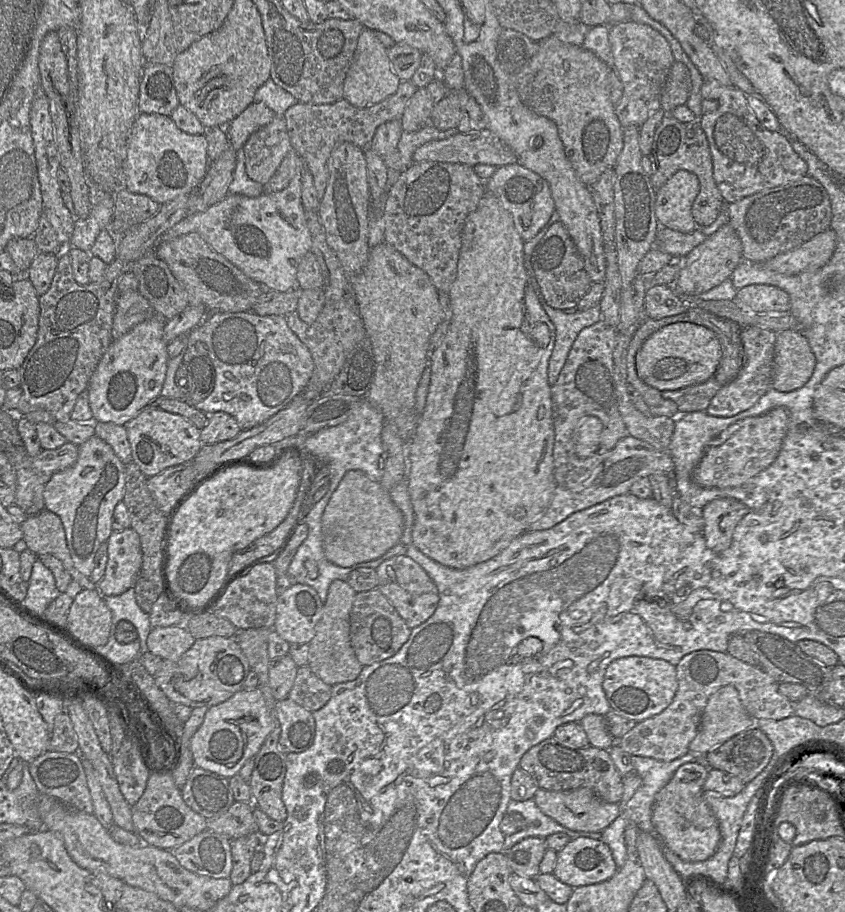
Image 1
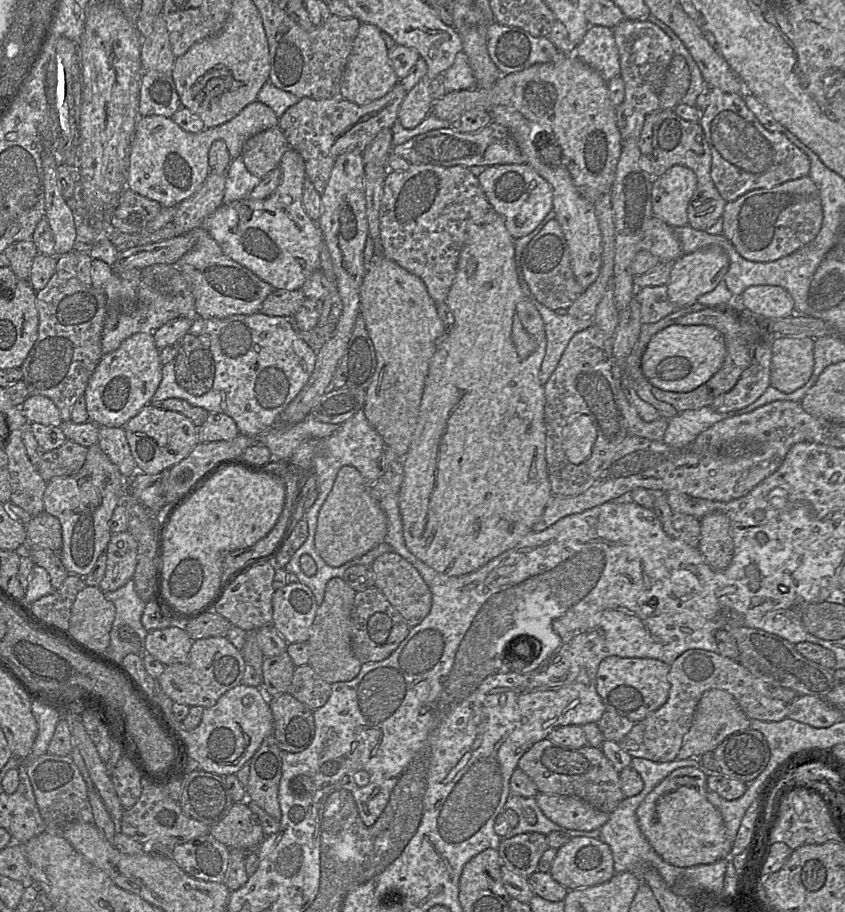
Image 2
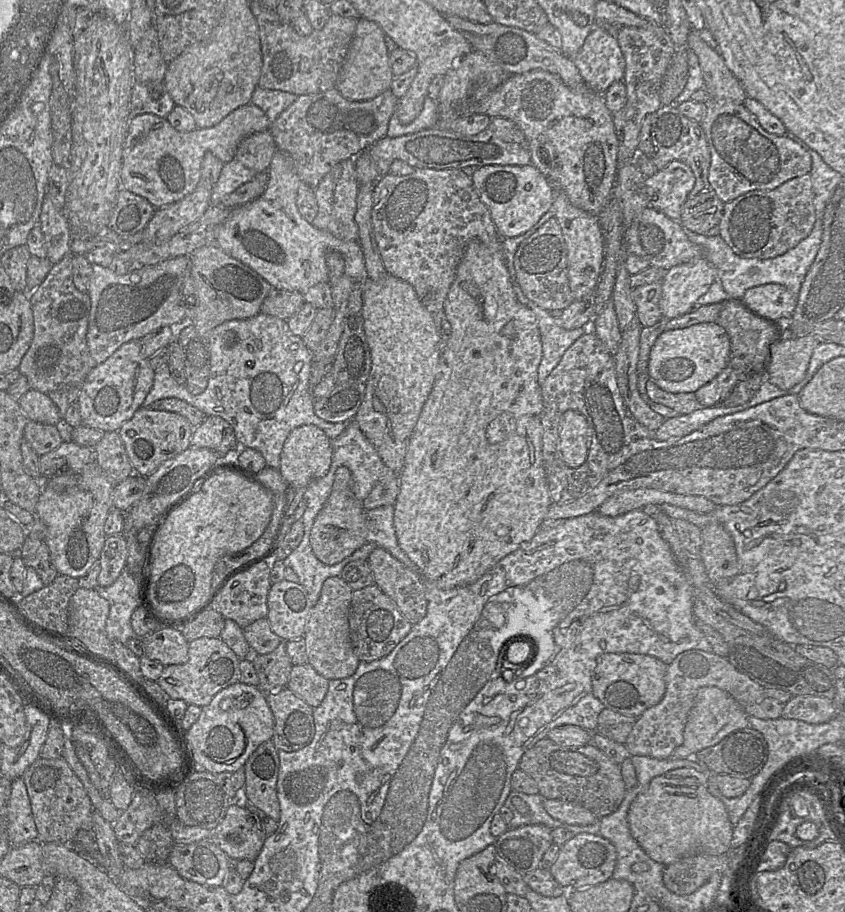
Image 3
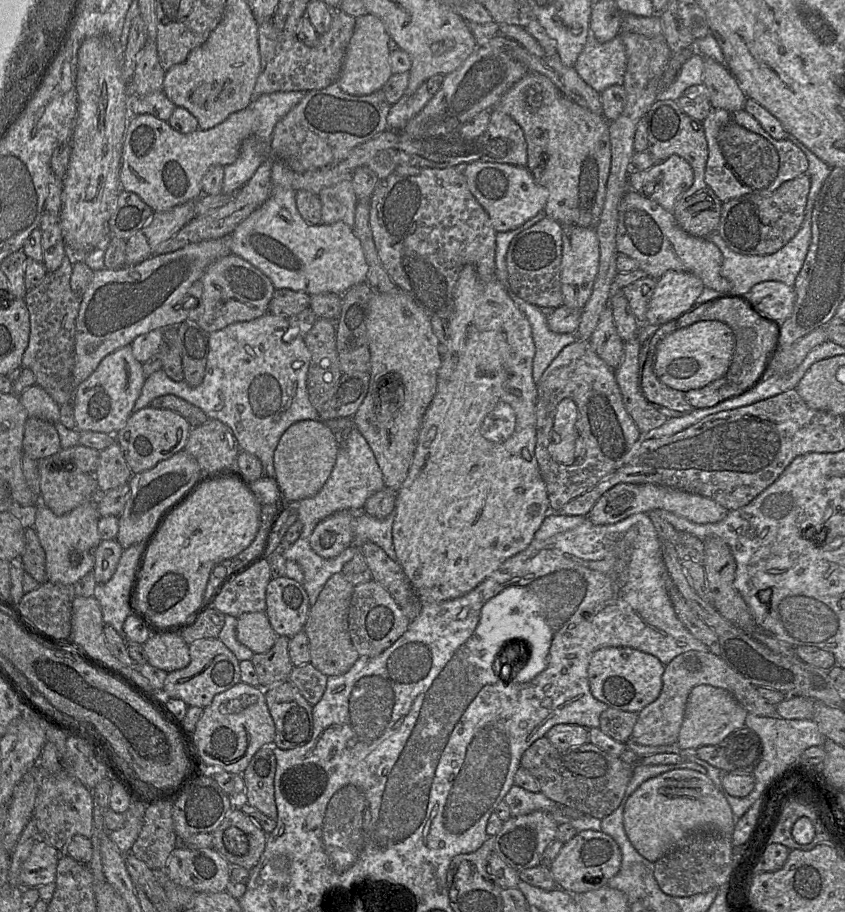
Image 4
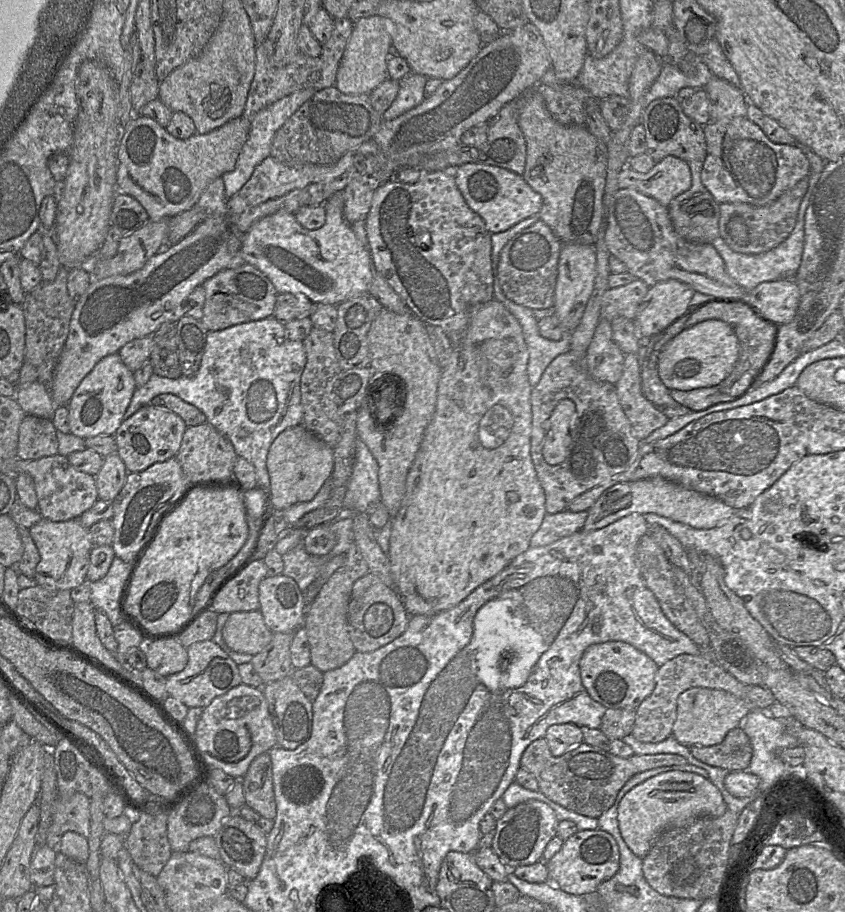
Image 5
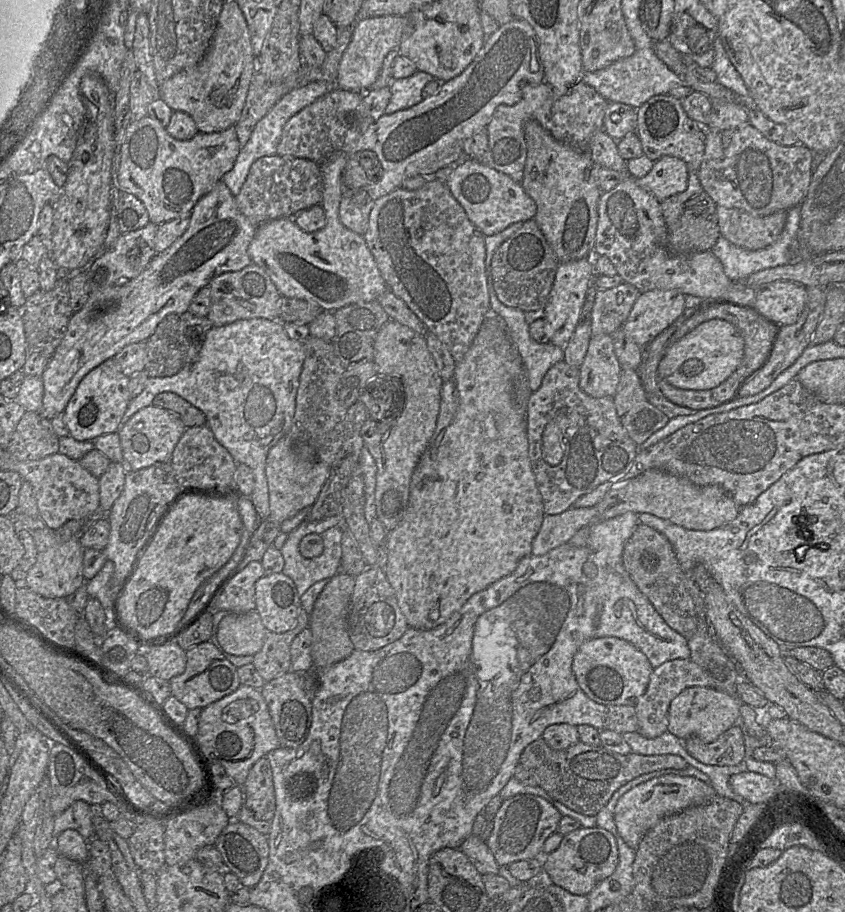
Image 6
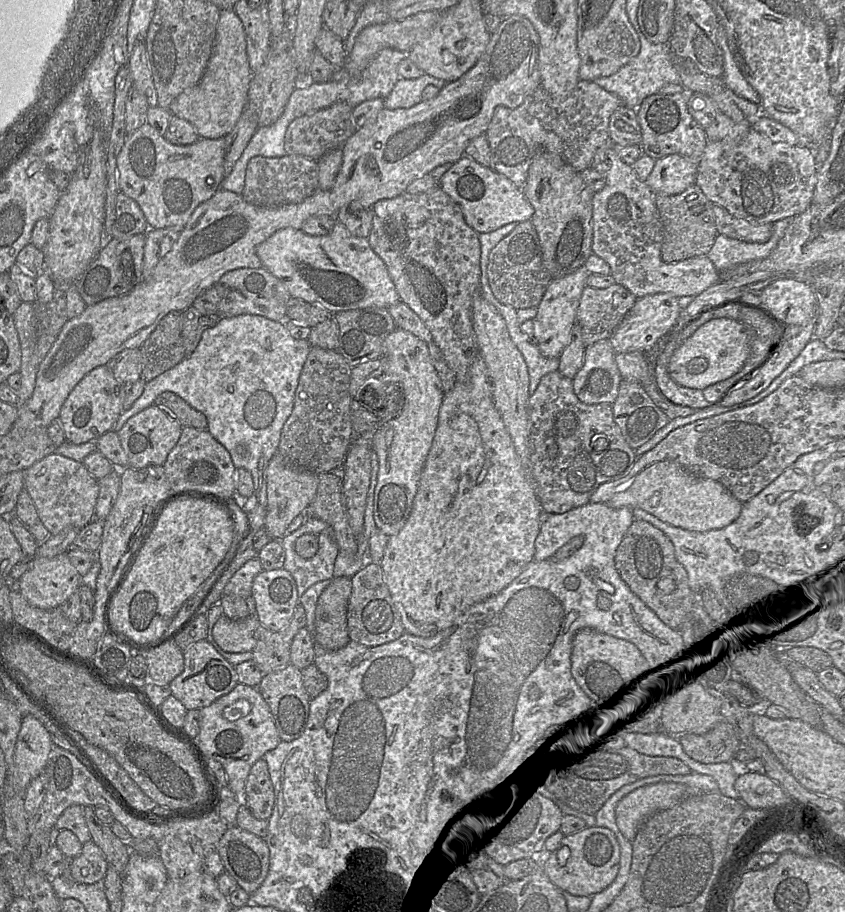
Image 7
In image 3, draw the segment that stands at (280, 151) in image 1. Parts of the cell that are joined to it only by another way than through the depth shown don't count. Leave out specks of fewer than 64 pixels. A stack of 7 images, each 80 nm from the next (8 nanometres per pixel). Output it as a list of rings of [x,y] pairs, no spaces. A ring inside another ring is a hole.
[[[269,130],[253,133],[239,144],[235,159],[256,173],[266,172],[278,150]]]

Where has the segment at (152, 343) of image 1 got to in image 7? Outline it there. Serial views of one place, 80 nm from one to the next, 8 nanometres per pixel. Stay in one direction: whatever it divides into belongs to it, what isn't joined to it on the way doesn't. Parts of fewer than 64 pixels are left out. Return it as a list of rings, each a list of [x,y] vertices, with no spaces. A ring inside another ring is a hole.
[[[107,365],[91,370],[74,387],[61,407],[59,420],[65,439],[73,444],[96,441],[100,436],[113,430],[123,409],[123,383],[119,382]]]

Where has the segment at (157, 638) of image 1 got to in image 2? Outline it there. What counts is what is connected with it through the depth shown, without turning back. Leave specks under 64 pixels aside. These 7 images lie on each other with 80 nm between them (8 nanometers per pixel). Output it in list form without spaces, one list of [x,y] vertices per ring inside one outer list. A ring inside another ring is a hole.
[[[170,626],[148,631],[145,649],[148,654],[167,666],[185,663],[193,642],[185,630]]]

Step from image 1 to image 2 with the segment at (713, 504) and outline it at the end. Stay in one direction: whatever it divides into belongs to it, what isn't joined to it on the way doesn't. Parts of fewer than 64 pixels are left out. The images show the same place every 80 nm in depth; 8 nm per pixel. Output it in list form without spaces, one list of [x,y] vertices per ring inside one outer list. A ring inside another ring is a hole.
[[[712,512],[700,519],[700,522],[698,549],[713,570],[722,571],[730,565],[734,554],[730,520],[724,513]]]

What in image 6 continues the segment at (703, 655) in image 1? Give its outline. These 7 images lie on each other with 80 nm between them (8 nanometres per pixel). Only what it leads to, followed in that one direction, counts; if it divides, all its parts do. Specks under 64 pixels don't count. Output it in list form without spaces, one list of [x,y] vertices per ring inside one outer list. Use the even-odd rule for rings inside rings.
[[[690,658],[673,659],[654,668],[647,689],[635,706],[638,718],[637,732],[649,739],[656,738],[666,732],[671,701],[683,690],[693,686],[712,687],[712,680]]]

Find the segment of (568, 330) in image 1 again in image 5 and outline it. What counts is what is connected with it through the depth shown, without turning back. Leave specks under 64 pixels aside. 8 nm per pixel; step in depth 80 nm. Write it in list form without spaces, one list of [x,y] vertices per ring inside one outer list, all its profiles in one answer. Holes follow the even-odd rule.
[[[496,277],[493,285],[494,299],[503,303],[517,318],[522,327],[529,352],[527,375],[530,385],[534,388],[547,366],[557,356],[570,350],[570,339],[553,341],[542,337],[539,333],[538,320],[534,317],[533,310],[507,299],[503,291],[497,286]]]

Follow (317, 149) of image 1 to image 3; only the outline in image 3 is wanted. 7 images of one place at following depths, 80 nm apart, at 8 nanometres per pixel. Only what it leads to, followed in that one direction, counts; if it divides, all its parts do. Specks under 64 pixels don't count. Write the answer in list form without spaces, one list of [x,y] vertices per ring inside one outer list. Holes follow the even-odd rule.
[[[335,86],[318,94],[299,95],[297,100],[271,124],[269,131],[278,151],[286,153],[291,159],[300,180],[315,189],[335,165],[343,160],[355,158],[387,135],[389,120],[396,110],[398,101],[390,89],[370,100],[353,101],[343,97]]]

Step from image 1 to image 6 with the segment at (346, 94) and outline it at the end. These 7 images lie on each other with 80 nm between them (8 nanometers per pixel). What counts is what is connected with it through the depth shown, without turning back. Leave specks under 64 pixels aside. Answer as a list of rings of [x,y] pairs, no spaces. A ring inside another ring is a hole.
[[[408,16],[359,17],[352,26],[352,38],[339,63],[336,88],[356,93],[368,91],[376,81],[386,55],[397,50],[409,33]]]

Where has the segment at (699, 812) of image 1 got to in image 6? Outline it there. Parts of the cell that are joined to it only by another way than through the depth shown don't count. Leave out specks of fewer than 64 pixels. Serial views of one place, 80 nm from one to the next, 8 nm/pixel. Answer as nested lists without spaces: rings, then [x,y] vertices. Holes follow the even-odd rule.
[[[673,774],[656,777],[634,787],[618,800],[614,810],[614,821],[625,843],[636,850],[643,836],[662,818],[708,802],[716,795],[710,784],[694,777]]]

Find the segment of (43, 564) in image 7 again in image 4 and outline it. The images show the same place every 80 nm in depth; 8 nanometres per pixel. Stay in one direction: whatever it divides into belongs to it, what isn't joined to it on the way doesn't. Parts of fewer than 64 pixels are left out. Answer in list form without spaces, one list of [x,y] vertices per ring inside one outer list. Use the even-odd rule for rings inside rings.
[[[97,499],[85,502],[65,515],[57,516],[48,507],[38,503],[33,528],[46,556],[46,574],[49,582],[74,585],[88,572],[93,571],[95,550],[102,539],[98,531],[100,515]]]

